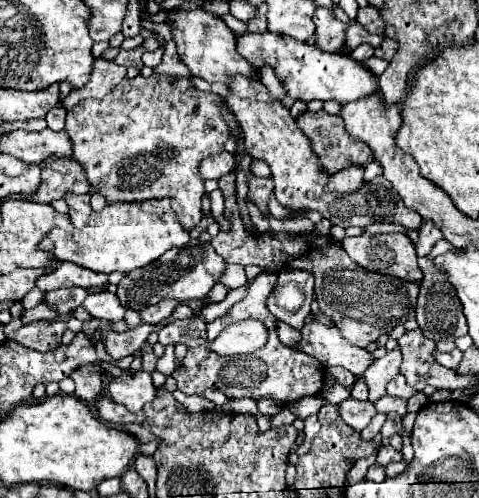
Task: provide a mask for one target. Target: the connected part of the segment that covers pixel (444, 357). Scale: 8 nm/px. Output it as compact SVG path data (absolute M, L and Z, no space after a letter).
M454 348L452 352L440 352L440 350L434 350L434 358L436 360L440 360L446 368L458 368L458 364L460 364L460 350L458 348Z

